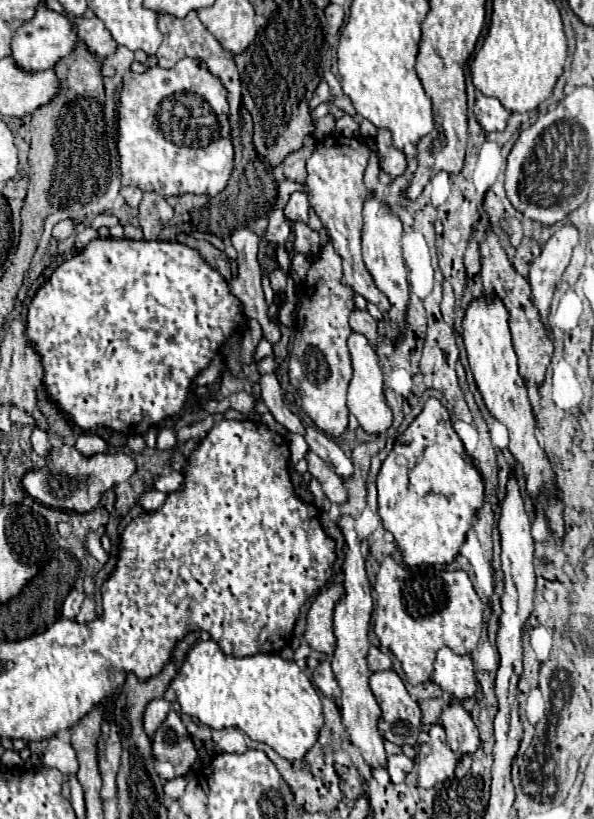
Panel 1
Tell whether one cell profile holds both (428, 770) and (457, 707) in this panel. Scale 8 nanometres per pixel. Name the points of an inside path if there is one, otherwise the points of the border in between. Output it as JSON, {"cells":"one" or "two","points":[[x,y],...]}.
{"cells":"two","points":[[441,724],[446,732],[447,744],[454,752],[457,760],[459,760]]}

